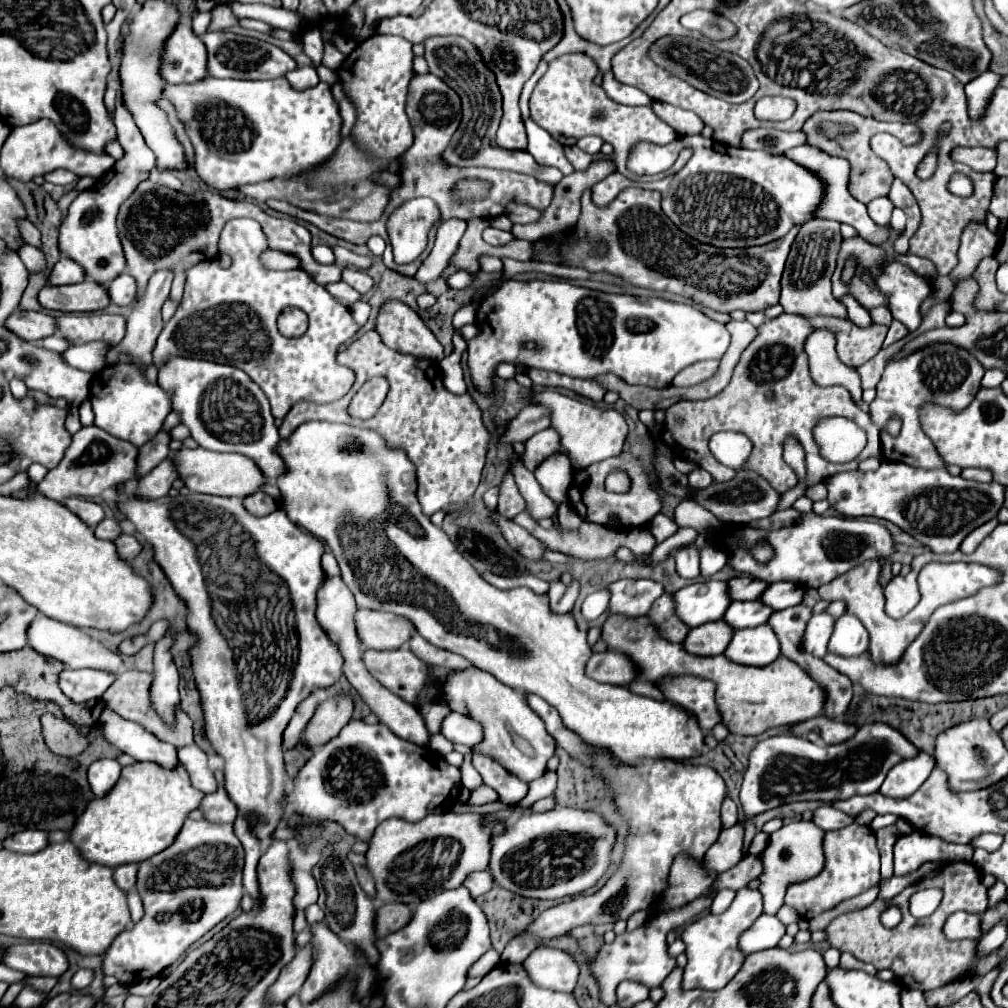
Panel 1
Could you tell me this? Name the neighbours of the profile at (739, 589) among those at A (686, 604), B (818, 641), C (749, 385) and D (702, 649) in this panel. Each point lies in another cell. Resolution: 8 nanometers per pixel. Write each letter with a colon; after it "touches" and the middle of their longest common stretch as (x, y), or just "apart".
A: touches (727, 593)
B: apart
C: apart
D: apart

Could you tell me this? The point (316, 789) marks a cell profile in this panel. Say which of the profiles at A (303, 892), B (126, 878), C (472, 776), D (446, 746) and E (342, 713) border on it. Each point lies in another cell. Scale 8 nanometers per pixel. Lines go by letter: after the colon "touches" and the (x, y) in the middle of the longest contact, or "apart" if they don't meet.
A: apart
B: apart
C: touches (460, 776)
D: touches (435, 751)
E: touches (333, 737)

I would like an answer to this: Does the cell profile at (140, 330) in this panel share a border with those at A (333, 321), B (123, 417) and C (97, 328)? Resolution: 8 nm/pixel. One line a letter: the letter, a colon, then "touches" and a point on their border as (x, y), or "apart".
A: touches (155, 342)
B: touches (136, 367)
C: touches (125, 332)

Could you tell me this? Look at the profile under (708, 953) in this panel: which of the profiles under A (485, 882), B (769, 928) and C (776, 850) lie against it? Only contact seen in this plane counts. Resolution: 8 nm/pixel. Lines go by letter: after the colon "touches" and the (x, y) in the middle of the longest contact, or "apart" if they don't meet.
A: apart
B: touches (743, 931)
C: touches (762, 899)

